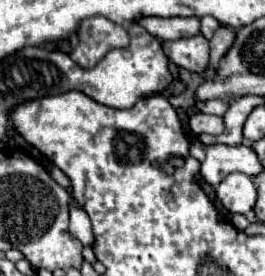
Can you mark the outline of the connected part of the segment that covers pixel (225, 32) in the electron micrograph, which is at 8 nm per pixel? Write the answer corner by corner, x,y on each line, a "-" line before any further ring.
219,28
213,36
213,40
209,42
211,44
211,64
209,64
209,70
203,74
203,78
211,78
221,56
225,56
225,52
231,48
233,44
233,36
235,36
235,30
231,28

